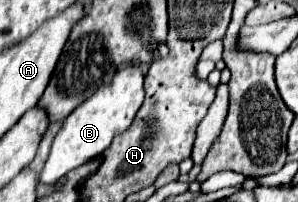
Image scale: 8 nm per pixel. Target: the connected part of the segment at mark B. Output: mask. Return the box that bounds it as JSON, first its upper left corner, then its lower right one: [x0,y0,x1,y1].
[40,65,144,185]

